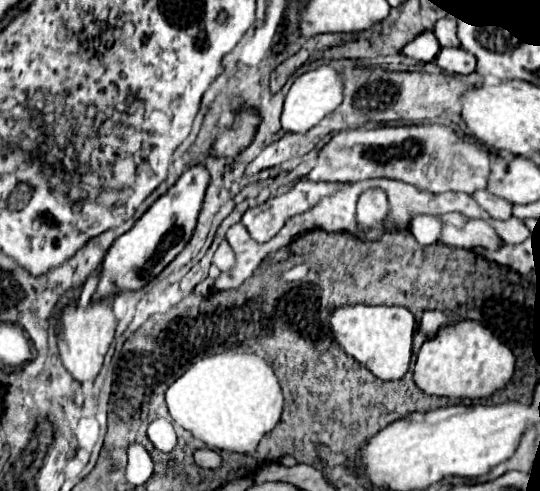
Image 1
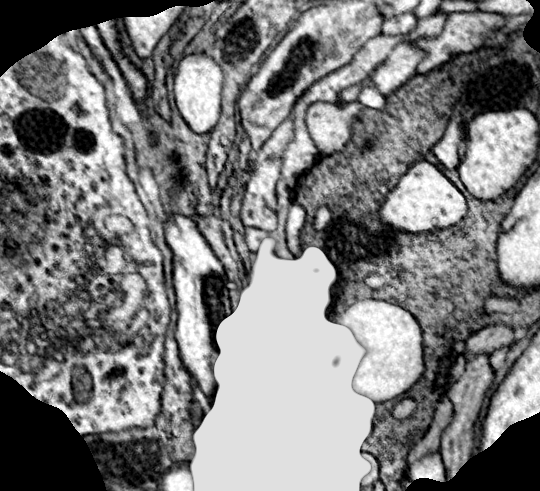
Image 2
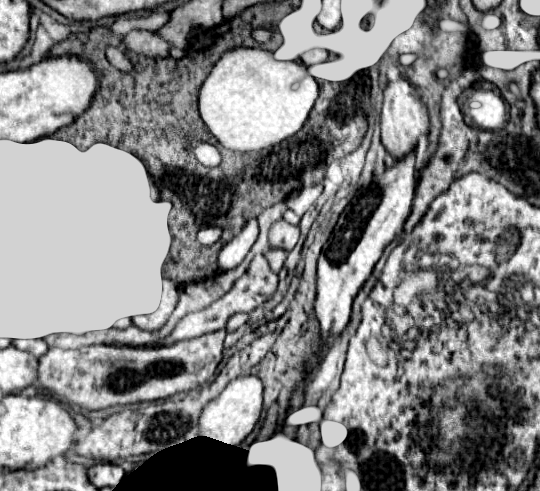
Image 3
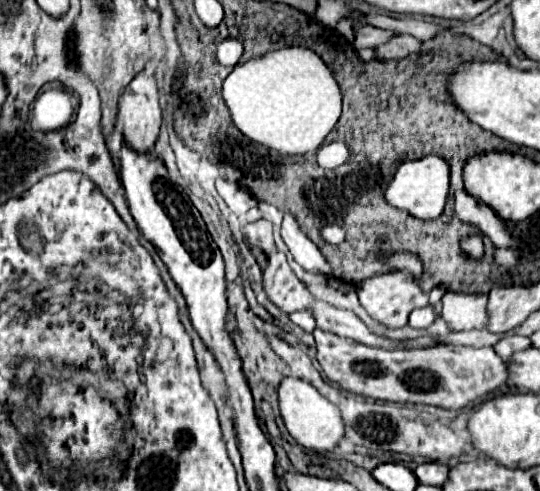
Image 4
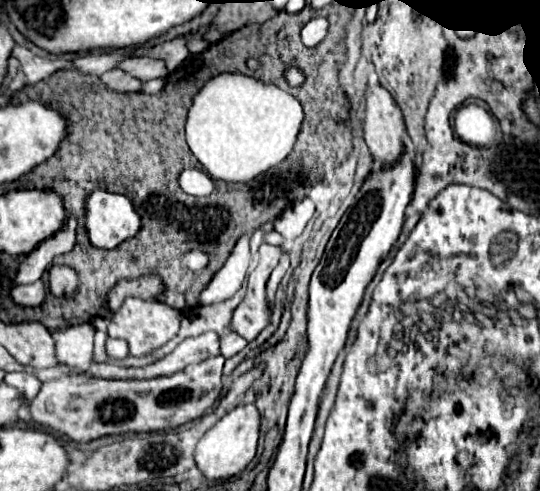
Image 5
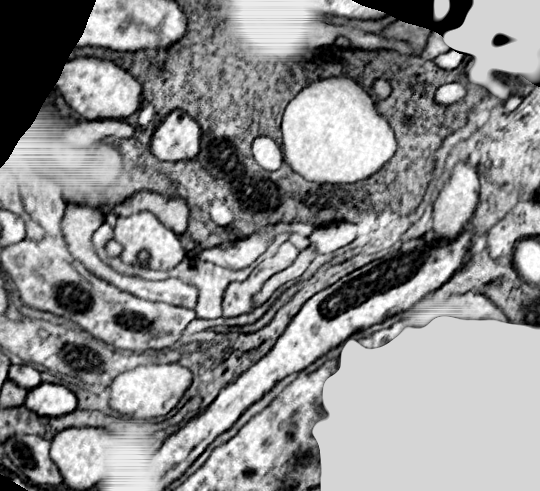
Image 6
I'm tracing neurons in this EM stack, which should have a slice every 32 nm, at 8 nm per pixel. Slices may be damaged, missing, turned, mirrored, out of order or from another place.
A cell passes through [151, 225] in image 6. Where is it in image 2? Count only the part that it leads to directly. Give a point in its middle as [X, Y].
[328, 127]

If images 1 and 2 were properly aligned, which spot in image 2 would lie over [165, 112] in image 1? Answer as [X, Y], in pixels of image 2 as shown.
[112, 213]

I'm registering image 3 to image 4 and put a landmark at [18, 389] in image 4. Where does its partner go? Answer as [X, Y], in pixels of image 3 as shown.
[521, 389]

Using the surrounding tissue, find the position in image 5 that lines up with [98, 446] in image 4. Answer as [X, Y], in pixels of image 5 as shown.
[443, 463]

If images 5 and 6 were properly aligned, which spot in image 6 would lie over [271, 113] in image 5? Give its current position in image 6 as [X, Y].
[369, 137]

